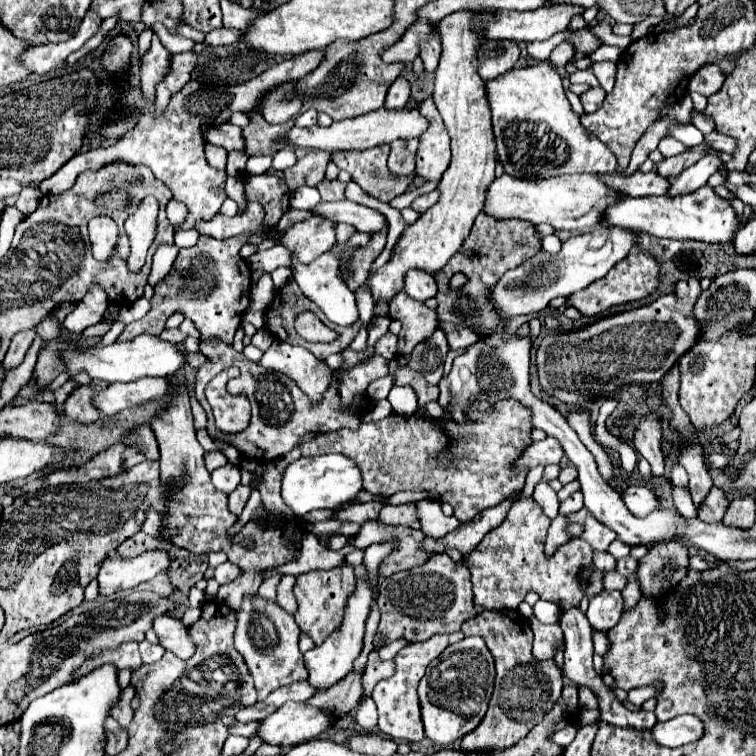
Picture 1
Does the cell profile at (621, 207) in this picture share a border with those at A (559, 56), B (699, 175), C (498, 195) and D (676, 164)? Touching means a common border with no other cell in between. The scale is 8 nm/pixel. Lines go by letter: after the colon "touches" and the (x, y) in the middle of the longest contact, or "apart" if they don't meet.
A: apart
B: touches (685, 194)
C: touches (608, 206)
D: apart

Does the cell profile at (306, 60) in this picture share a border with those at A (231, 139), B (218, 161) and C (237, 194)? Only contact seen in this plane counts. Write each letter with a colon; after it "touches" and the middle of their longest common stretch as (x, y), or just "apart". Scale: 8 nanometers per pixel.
A: touches (210, 123)
B: touches (208, 162)
C: touches (224, 187)

